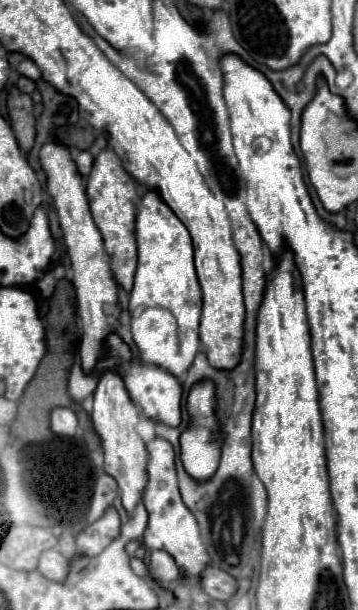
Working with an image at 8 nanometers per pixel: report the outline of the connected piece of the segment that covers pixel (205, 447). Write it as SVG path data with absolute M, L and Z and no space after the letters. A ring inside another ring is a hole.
M200 382L190 390L188 396L188 410L192 416L192 424L188 426L188 430L182 432L180 436L180 444L182 444L182 462L184 468L190 476L194 476L196 480L208 480L216 468L218 468L218 460L220 460L220 428L214 416L214 386L210 382Z

